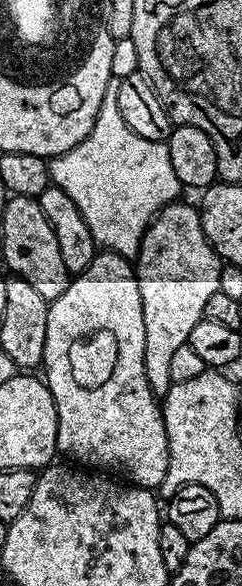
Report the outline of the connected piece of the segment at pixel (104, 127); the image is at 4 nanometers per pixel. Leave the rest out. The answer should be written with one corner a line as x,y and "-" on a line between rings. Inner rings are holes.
115,83
105,87
99,114
87,138
59,157
50,158
49,164
54,188
65,191
65,195
69,195
69,199
85,219
96,246
100,250
115,253
118,257
138,258
139,248
151,222
160,211
180,200
181,186
177,179
177,171
173,171
173,162
169,160
166,144
137,135
137,131
133,131
129,123
121,119
121,111
117,107

